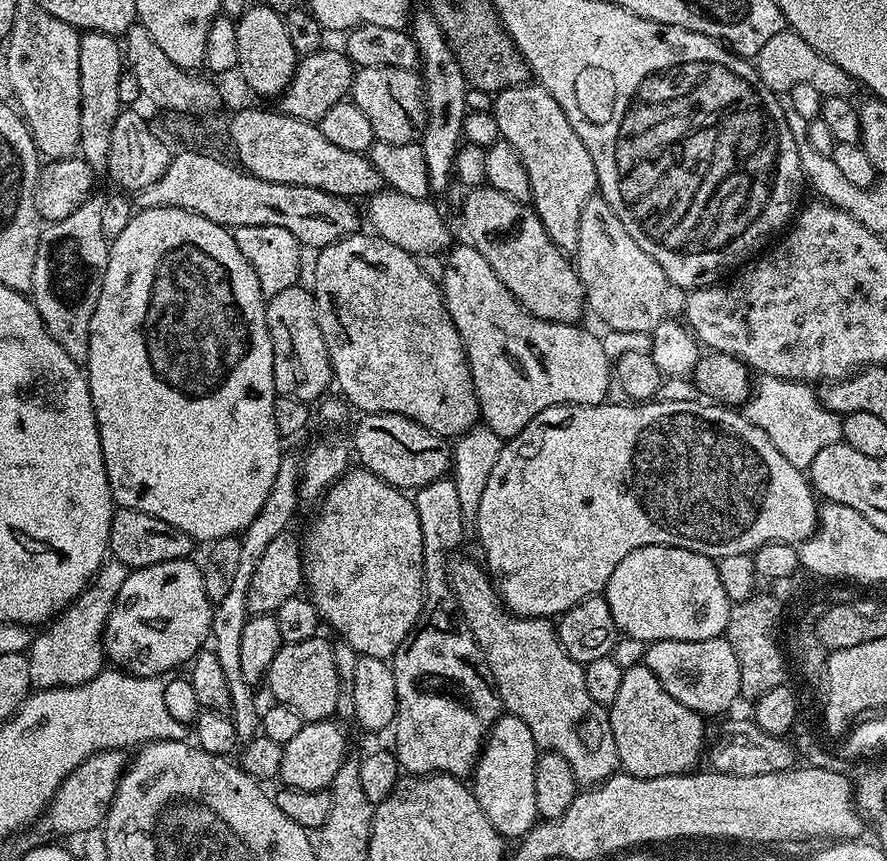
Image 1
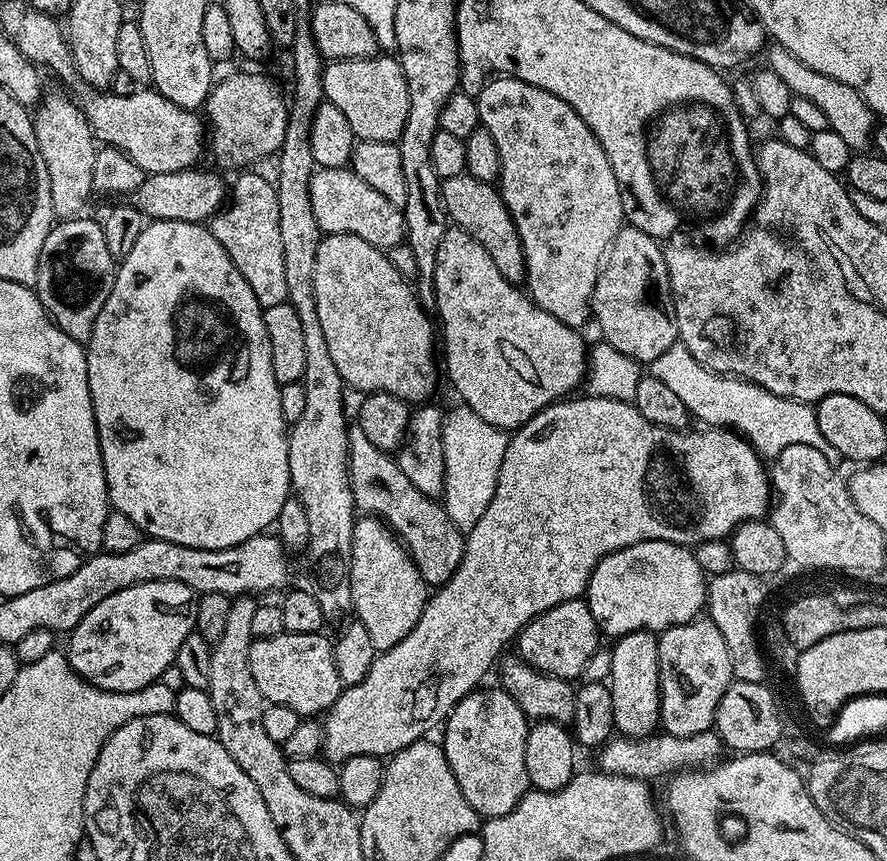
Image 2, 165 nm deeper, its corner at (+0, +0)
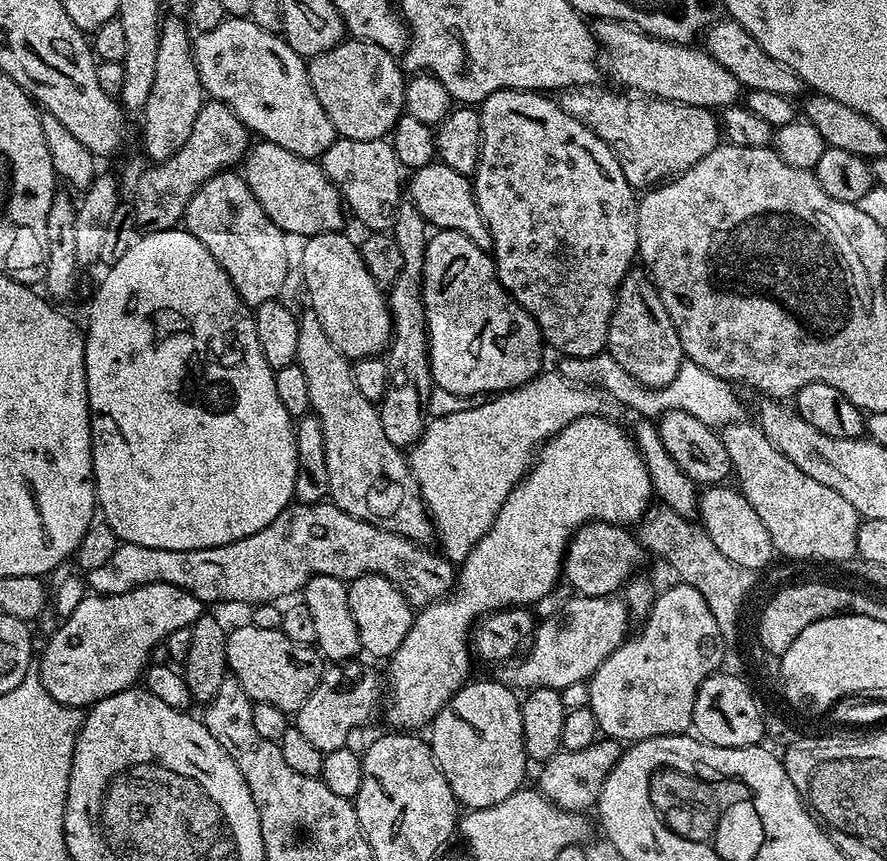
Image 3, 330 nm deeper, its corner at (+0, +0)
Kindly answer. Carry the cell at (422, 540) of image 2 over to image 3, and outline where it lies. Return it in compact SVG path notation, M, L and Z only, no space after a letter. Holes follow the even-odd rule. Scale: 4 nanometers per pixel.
M310 310L299 313L298 319L298 350L296 351L297 366L306 374L306 387L310 389L311 411L320 420L322 438L326 446L326 474L328 475L328 496L331 503L338 505L344 512L362 522L370 522L387 532L398 534L416 544L427 545L434 536L432 518L424 506L420 496L418 482L412 476L412 465L406 459L405 453L386 438L382 431L380 409L373 401L368 400L358 390L354 382L352 364L326 338L326 330L322 330L322 322L318 322L318 314Z

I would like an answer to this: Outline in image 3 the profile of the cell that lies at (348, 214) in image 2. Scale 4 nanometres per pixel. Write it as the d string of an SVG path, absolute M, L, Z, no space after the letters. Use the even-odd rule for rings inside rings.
M256 143L249 147L242 161L242 175L270 222L277 224L289 237L299 238L338 232L345 227L346 205L340 198L340 191L316 160L290 154L290 150L282 150L277 144Z

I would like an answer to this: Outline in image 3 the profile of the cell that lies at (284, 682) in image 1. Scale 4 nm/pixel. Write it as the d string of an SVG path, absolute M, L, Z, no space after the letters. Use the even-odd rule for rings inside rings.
M251 622L228 632L226 658L229 673L253 702L270 702L270 706L278 706L278 710L289 714L297 712L302 702L310 698L326 667L315 647L290 642L279 628L259 628Z

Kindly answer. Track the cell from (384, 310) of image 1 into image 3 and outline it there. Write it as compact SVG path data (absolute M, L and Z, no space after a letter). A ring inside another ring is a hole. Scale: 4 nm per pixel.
M338 231L307 237L303 241L304 249L300 252L300 272L304 275L304 288L312 303L309 304L310 311L318 314L318 322L322 322L326 338L338 346L338 350L349 362L355 362L366 356L380 356L387 349L392 333L392 319L388 313L385 289L373 278L370 270L366 270L366 262L362 262L357 241L344 235L343 231Z

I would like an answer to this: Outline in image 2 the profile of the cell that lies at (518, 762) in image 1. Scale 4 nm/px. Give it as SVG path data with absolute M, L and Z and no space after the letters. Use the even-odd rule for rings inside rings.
M481 687L469 692L452 708L442 725L442 747L458 786L481 817L510 814L514 806L530 790L526 774L526 738L530 727L529 717L514 702L503 687Z

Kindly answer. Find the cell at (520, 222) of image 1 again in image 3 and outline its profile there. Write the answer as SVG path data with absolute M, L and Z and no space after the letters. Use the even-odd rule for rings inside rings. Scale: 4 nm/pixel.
M433 162L415 169L411 173L412 181L407 181L406 196L410 203L422 214L422 218L433 229L443 230L445 232L460 232L474 246L485 250L491 249L492 239L490 230L478 210L478 202L472 193L471 179L458 170L450 170L450 166Z

